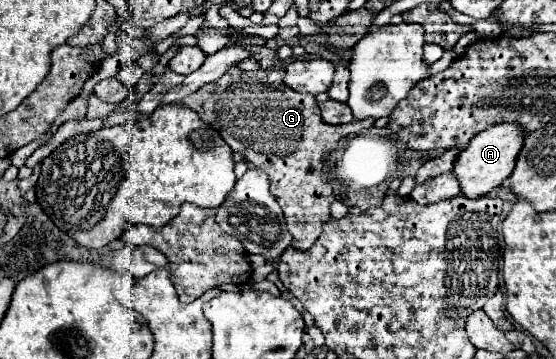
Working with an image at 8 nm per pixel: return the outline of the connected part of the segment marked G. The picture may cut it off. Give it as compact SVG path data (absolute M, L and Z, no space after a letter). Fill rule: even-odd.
M231 68L227 76L221 76L215 84L207 84L199 88L199 92L193 92L191 96L183 98L181 102L195 110L203 122L211 124L223 140L237 152L243 152L245 160L257 168L261 168L271 182L271 194L277 198L279 206L283 208L283 216L287 222L287 228L293 236L293 248L297 250L309 250L315 240L321 234L321 226L331 218L329 206L335 200L333 188L325 180L325 172L329 172L329 154L337 148L339 140L351 134L359 134L361 130L367 130L373 126L375 120L351 120L347 124L331 126L325 124L319 116L319 106L315 102L315 96L307 96L301 92L291 92L283 88L283 72L279 68L271 70L257 70L257 72L243 72L239 68Z

